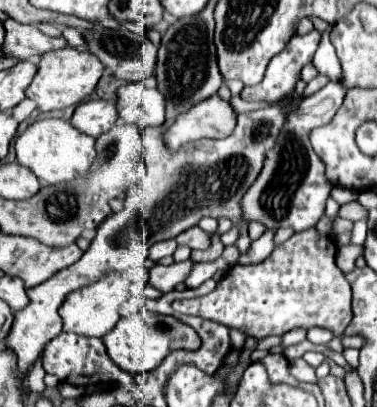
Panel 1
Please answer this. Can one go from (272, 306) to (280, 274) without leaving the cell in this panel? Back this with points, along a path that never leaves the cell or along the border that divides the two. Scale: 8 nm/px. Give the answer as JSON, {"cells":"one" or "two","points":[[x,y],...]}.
{"cells":"one","points":[[275,289]]}

